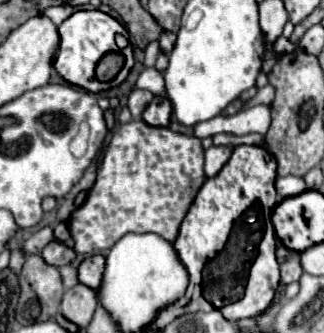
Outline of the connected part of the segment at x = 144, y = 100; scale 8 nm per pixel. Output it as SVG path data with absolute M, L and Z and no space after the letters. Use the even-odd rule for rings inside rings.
M133 89L133 91L131 91L127 107L129 107L129 111L131 111L133 119L141 119L143 109L151 103L151 99L153 99L153 97L155 97L155 95L153 95L151 91L145 91L145 89Z

